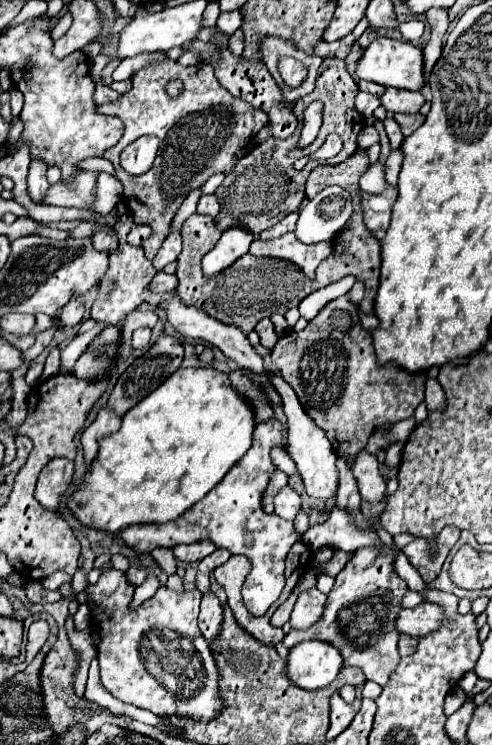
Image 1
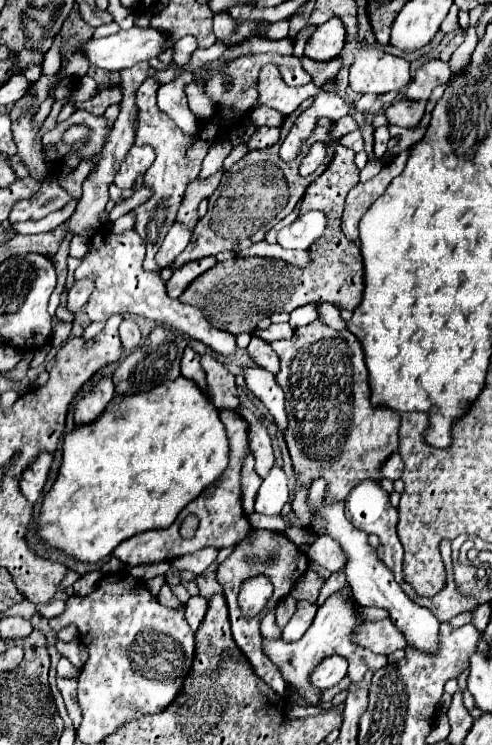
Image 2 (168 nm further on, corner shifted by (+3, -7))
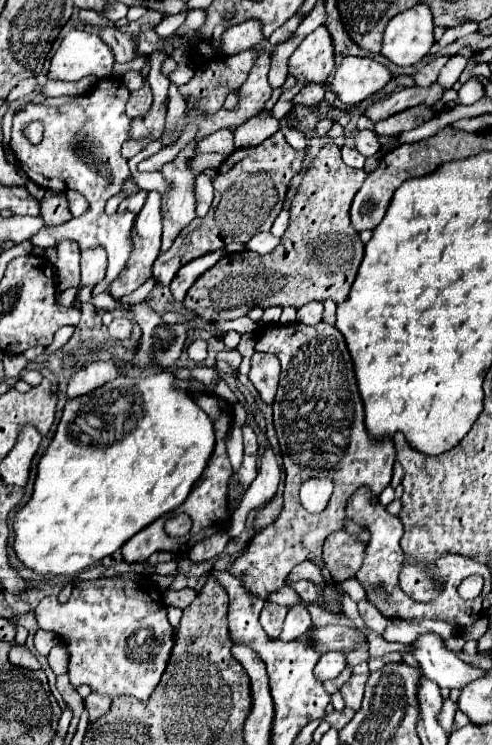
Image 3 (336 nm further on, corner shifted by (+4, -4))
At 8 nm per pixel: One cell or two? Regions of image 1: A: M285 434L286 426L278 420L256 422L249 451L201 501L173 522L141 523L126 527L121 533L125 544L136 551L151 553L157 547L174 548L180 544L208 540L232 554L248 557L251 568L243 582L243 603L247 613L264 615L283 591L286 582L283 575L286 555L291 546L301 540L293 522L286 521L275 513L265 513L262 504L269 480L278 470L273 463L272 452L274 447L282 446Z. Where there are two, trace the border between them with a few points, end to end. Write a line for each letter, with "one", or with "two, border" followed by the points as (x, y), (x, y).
A: one

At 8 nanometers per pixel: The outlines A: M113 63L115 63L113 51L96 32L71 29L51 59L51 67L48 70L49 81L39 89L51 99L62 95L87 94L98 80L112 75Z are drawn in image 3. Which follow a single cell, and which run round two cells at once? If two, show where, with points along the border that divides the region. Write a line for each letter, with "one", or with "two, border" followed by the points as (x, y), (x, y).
A: two, border (49, 79), (58, 78), (73, 81), (88, 75), (93, 75), (98, 79)

